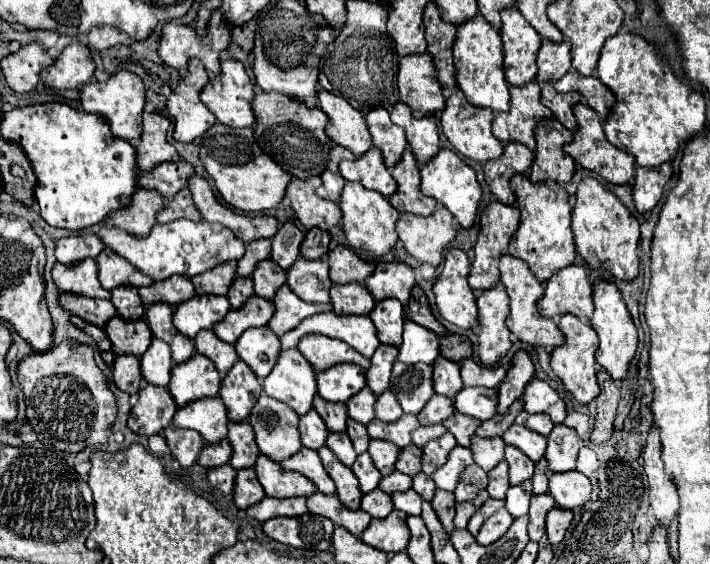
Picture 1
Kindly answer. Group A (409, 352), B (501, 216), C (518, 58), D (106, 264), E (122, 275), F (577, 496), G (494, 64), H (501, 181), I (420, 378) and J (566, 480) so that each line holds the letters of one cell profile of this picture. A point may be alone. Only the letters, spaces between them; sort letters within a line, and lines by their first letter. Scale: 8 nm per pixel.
A
B
C
D E
F J
G
H
I

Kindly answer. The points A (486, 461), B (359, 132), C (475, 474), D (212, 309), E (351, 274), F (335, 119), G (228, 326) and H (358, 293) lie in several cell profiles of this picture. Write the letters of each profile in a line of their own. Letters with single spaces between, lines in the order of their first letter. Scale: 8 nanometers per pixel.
A
B F
C
D
E
G
H

